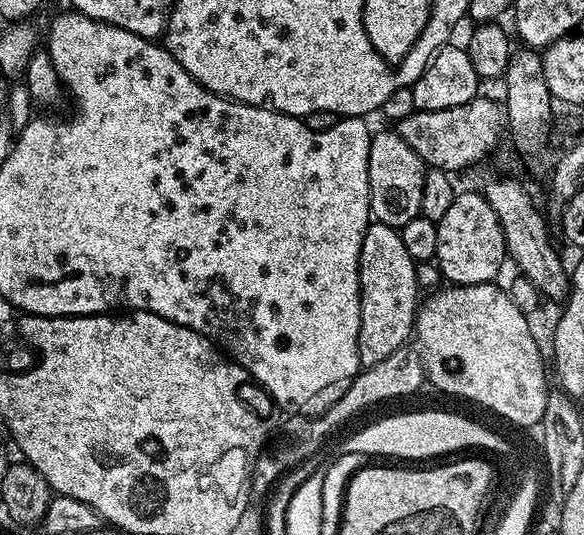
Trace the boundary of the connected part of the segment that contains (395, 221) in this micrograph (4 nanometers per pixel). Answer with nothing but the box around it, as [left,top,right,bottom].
[368,130,425,230]

